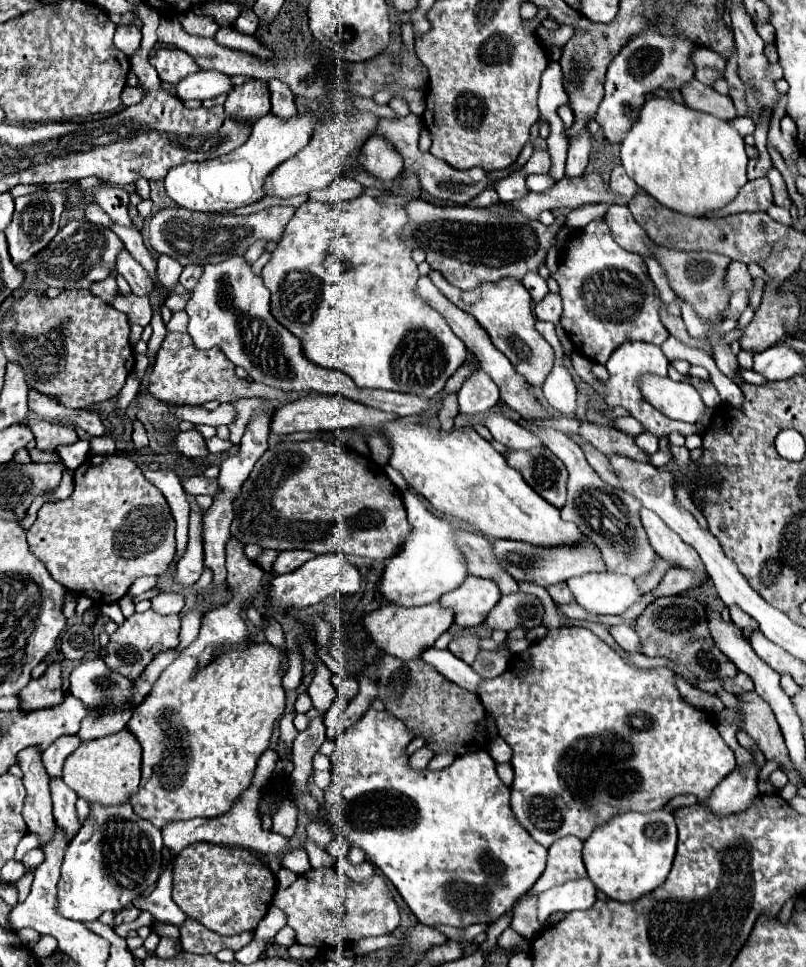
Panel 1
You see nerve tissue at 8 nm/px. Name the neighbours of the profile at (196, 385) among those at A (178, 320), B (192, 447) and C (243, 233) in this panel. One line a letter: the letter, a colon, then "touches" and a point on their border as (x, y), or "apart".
A: touches (177, 332)
B: apart
C: apart

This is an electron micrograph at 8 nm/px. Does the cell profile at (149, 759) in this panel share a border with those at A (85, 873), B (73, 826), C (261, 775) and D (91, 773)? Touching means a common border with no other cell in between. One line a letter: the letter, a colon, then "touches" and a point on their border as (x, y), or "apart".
A: touches (142, 817)
B: apart
C: touches (230, 807)
D: touches (140, 763)

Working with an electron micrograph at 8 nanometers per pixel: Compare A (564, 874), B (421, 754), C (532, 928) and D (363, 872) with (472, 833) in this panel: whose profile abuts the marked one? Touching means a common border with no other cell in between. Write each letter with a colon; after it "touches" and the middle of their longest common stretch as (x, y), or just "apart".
A: touches (541, 874)
B: touches (413, 766)
C: touches (518, 900)
D: touches (373, 865)

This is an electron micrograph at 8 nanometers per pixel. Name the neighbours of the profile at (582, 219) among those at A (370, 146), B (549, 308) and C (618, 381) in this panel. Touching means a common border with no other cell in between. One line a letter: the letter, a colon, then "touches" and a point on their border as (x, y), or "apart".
A: apart
B: apart
C: apart

